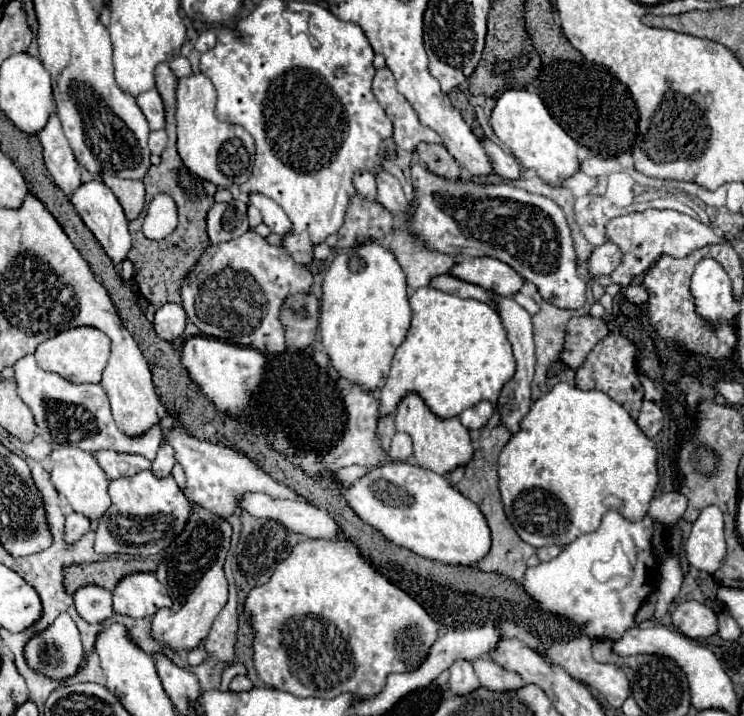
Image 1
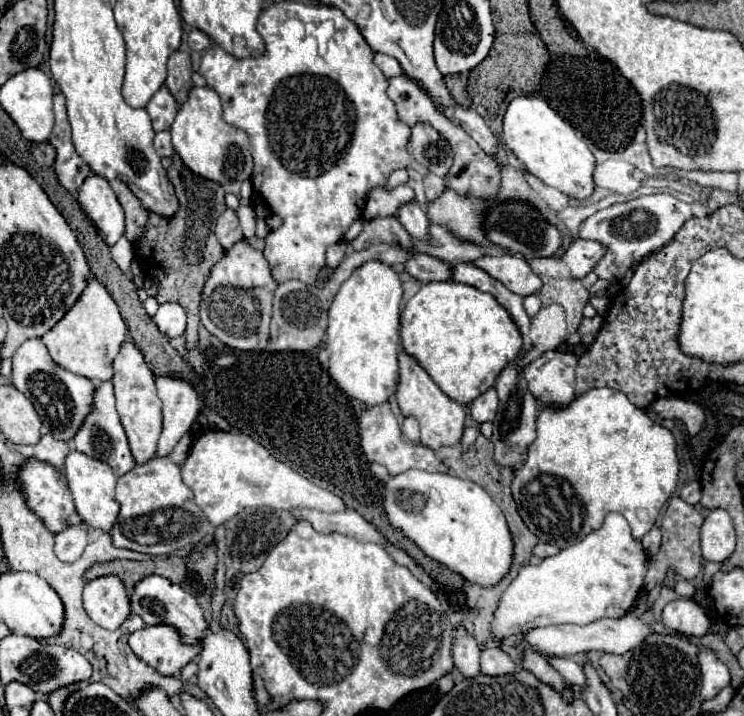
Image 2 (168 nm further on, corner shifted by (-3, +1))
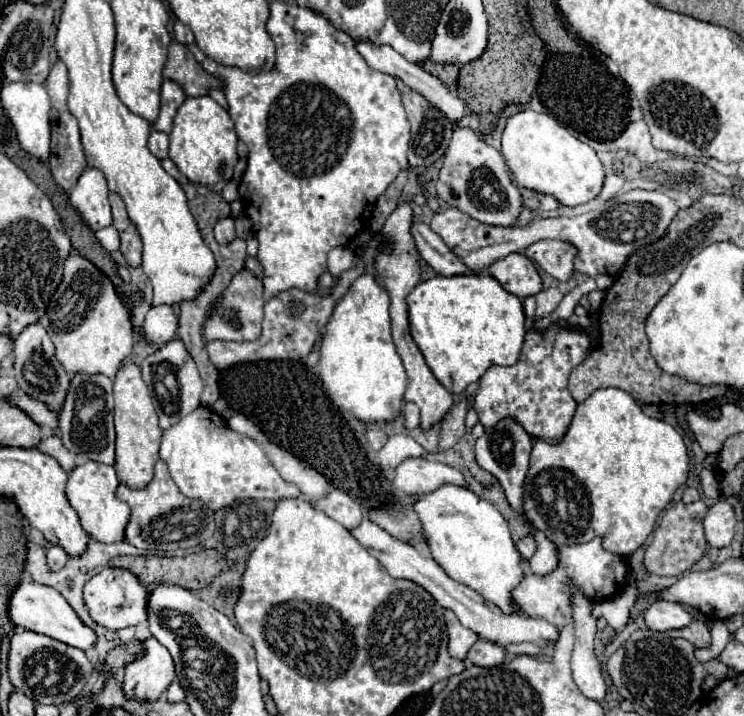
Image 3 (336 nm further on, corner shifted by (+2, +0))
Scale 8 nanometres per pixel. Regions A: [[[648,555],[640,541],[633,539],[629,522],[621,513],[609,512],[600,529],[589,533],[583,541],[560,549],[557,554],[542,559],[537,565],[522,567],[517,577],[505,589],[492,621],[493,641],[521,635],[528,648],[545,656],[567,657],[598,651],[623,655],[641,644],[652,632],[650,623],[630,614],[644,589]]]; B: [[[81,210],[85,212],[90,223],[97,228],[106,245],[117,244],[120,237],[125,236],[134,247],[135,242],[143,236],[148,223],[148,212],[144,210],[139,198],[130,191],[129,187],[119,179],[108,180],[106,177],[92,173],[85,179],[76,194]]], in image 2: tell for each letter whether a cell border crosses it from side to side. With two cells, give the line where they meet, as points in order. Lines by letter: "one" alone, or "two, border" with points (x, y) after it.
A: two, border (629, 614), (618, 618), (598, 619), (581, 625), (560, 623), (536, 626), (524, 634)
B: two, border (109, 181), (110, 188), (114, 192), (123, 211), (124, 235)

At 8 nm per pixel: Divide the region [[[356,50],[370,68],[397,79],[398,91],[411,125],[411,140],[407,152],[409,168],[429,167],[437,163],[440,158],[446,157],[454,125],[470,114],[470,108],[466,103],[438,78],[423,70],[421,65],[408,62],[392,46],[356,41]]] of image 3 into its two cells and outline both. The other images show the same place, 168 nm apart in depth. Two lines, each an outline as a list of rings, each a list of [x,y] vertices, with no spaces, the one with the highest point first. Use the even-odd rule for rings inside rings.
[[[356,41],[356,50],[362,55],[362,58],[364,58],[364,61],[368,63],[370,68],[384,74],[389,74],[395,79],[402,81],[405,86],[408,86],[409,89],[420,94],[427,102],[430,102],[436,110],[439,110],[441,114],[444,114],[449,122],[456,125],[456,123],[460,122],[462,118],[465,118],[465,116],[470,114],[470,108],[468,108],[466,103],[462,101],[456,92],[449,90],[449,88],[447,88],[443,82],[440,82],[438,78],[435,78],[432,74],[423,70],[421,65],[408,62],[408,60],[406,60],[401,54],[398,54],[392,46]]]
[[[397,80],[396,84],[407,114],[407,119],[411,125],[411,140],[407,152],[409,168],[432,166],[432,164],[437,163],[440,158],[446,157],[455,124],[449,122],[444,114],[436,110],[436,108],[434,108],[430,102],[427,102],[420,94],[409,89],[408,86],[405,86],[402,81]]]

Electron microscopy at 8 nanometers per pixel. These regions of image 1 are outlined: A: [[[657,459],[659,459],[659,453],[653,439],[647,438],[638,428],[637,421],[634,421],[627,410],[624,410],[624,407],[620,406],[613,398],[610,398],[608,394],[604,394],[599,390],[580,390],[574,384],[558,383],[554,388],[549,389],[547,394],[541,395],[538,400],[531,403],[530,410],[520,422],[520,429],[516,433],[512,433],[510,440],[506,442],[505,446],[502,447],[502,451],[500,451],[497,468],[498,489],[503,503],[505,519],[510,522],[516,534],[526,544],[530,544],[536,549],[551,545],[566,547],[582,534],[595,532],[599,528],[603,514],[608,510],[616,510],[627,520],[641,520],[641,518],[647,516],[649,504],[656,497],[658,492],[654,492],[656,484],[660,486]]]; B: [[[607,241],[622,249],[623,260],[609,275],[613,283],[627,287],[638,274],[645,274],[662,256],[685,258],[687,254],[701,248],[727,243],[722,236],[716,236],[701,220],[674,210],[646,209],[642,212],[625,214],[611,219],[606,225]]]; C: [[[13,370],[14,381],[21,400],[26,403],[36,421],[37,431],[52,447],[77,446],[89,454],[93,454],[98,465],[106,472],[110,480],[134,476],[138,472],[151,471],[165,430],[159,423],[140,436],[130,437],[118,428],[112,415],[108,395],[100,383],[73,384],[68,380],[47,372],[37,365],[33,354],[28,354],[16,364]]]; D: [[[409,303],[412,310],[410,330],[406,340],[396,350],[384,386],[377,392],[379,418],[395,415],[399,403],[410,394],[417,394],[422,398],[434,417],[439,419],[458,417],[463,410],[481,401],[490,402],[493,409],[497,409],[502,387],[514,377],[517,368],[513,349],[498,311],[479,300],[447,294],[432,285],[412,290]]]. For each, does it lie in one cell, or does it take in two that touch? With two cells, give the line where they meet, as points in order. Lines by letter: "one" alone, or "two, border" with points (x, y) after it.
A: one
B: one
C: two, border (95, 455), (98, 451), (110, 449), (119, 453), (143, 455), (151, 461)
D: one

